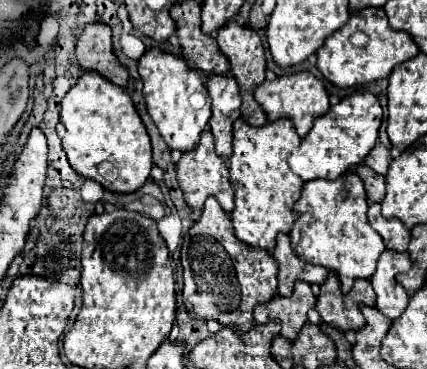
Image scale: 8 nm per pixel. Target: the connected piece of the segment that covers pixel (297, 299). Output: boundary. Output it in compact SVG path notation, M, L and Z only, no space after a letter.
M296 281L290 297L274 295L268 303L260 303L260 309L254 309L254 321L266 323L272 319L280 319L282 335L286 339L296 339L298 331L306 323L306 313L314 307L314 293L306 281Z

